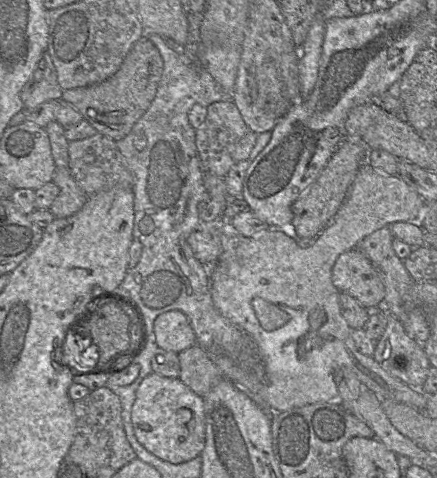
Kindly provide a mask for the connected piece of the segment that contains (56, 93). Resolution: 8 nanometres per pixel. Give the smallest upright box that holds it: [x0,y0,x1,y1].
[22,51,62,109]

